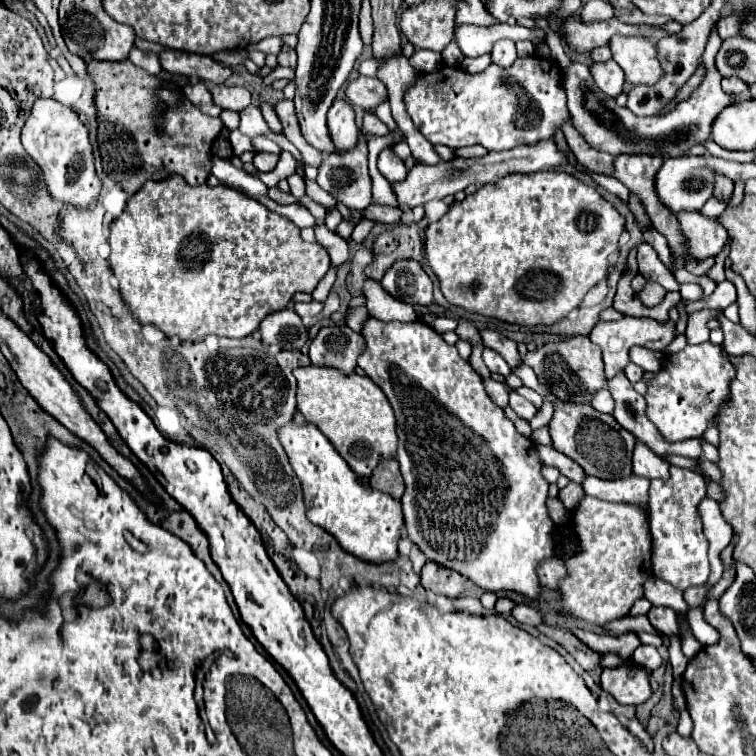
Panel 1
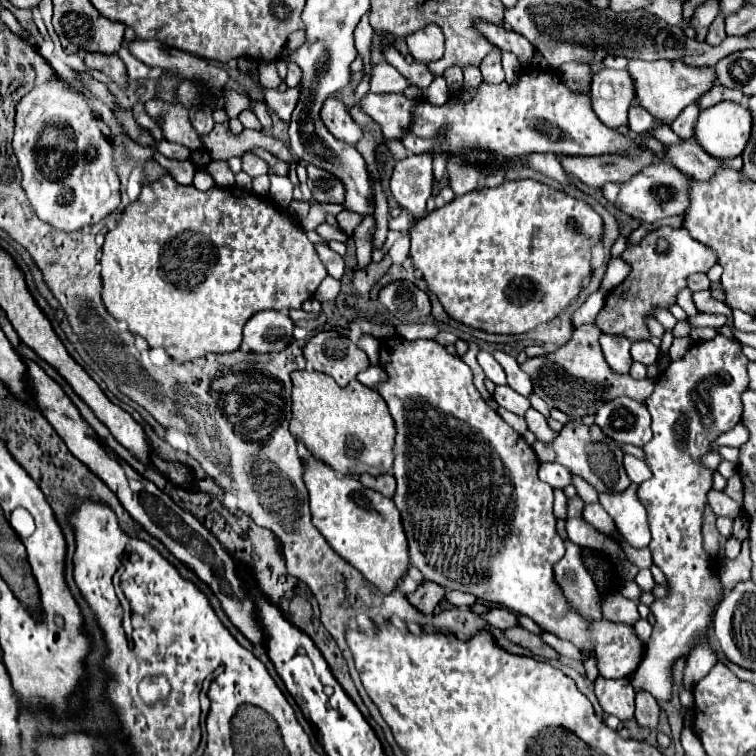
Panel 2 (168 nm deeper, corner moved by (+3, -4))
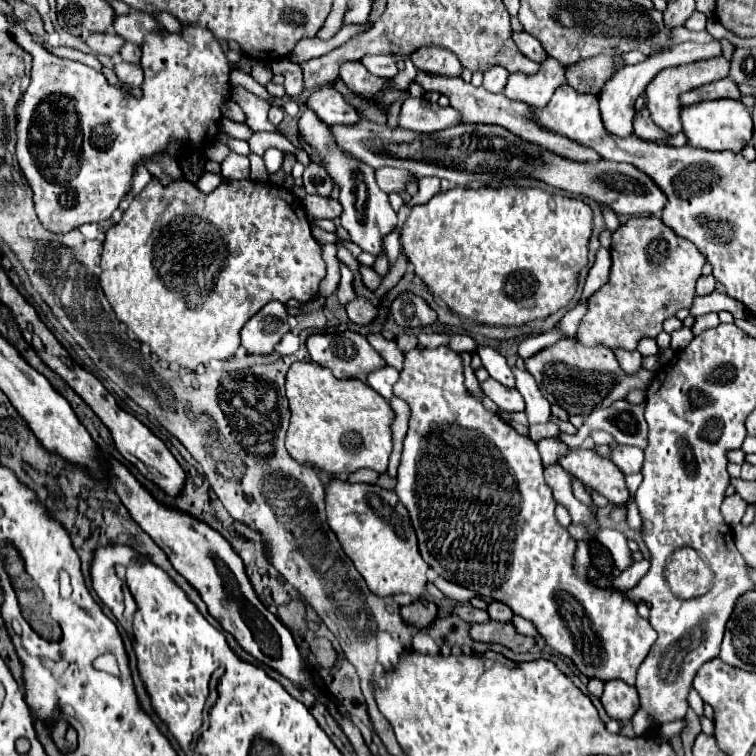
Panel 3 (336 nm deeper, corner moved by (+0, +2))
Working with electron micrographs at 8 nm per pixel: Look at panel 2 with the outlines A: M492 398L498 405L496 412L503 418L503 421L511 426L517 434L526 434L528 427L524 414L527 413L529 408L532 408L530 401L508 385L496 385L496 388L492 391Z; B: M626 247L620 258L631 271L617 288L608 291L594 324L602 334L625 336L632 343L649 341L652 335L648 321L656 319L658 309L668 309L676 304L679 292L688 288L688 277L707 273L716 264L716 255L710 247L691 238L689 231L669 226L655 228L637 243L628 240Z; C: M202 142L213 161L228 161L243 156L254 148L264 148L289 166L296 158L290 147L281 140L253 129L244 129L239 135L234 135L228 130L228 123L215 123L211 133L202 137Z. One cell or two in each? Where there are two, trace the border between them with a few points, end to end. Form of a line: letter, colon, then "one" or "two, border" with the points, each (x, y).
A: two, border (498, 407), (501, 406), (516, 415), (523, 416)
B: one
C: one

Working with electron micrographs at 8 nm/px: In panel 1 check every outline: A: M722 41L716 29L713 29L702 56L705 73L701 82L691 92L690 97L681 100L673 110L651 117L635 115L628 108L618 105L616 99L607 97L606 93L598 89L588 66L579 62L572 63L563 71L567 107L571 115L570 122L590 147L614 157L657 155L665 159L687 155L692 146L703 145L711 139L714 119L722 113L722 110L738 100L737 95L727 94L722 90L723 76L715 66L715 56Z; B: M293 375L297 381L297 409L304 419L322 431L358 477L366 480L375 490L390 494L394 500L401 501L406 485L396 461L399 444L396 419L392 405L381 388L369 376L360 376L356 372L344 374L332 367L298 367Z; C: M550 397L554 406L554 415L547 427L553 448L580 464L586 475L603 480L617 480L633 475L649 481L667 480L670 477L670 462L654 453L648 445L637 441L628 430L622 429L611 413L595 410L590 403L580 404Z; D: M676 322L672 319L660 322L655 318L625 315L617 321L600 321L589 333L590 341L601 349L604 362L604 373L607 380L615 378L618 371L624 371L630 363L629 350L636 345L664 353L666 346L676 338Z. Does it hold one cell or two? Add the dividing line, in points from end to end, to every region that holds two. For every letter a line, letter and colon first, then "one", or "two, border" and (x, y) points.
A: one
B: two, border (395, 459), (385, 458), (382, 460), (372, 471), (367, 481)
C: two, border (636, 440), (631, 456), (633, 474)
D: one

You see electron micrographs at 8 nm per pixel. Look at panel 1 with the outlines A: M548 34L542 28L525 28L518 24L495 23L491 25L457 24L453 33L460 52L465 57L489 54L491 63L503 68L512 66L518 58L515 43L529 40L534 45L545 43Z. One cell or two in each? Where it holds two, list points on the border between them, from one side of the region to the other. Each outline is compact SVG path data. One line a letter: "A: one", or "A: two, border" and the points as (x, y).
A: two, border (515, 42), (508, 38), (498, 39), (491, 47), (489, 54)

